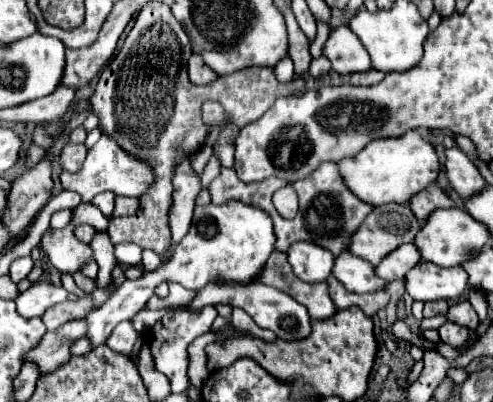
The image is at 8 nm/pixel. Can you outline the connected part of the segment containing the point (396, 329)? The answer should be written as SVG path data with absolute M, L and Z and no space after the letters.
M397 320L395 324L393 324L393 328L391 328L391 332L399 338L399 340L409 340L411 344L417 344L417 346L429 346L429 348L435 348L435 344L431 344L431 342L427 342L427 340L423 340L423 338L419 338L419 336L415 336L413 332L409 329L407 324L403 322L403 320Z

